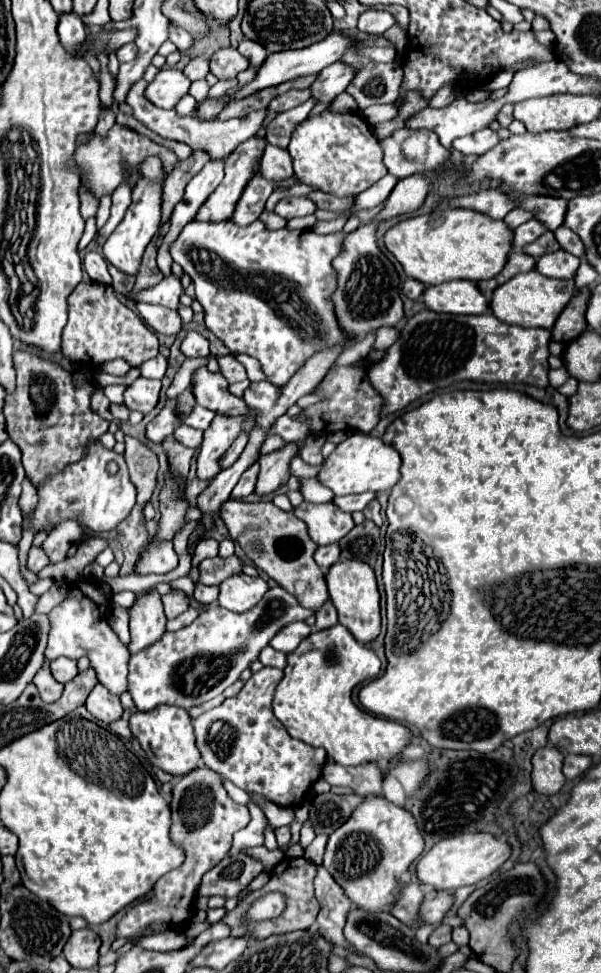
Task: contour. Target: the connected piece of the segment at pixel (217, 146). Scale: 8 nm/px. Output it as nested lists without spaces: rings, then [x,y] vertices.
[[[140,79],[130,87],[130,93],[126,95],[126,103],[132,107],[132,115],[146,125],[150,131],[158,133],[164,139],[174,139],[180,143],[190,145],[194,151],[204,151],[210,155],[210,159],[226,159],[242,141],[254,137],[258,133],[258,129],[262,127],[264,115],[266,111],[252,111],[246,117],[240,119],[228,119],[228,121],[198,121],[196,117],[178,117],[178,113],[174,109],[164,111],[154,107],[146,97],[144,97],[144,89],[146,89],[146,81]]]

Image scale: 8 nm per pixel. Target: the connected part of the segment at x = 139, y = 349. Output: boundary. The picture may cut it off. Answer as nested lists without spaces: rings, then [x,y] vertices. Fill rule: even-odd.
[[[80,283],[68,297],[68,323],[62,333],[62,355],[92,365],[112,361],[116,357],[126,359],[132,367],[138,367],[146,359],[158,355],[158,337],[150,327],[120,299],[110,285]]]

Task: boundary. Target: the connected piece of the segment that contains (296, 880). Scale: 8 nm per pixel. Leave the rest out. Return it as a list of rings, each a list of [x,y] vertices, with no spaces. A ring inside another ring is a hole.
[[[286,857],[286,859],[282,859],[274,869],[272,869],[272,873],[270,873],[270,881],[260,889],[260,891],[254,891],[254,893],[250,893],[248,895],[248,899],[256,899],[256,897],[260,897],[260,895],[266,895],[266,893],[272,893],[272,891],[280,891],[280,893],[284,893],[286,897],[288,897],[288,907],[286,907],[286,911],[282,913],[282,915],[278,915],[276,919],[270,919],[270,921],[264,921],[264,923],[252,923],[252,925],[248,925],[248,927],[240,927],[240,923],[238,923],[238,919],[240,919],[240,915],[248,909],[248,905],[250,905],[250,901],[248,899],[244,899],[234,911],[230,911],[230,913],[226,913],[226,917],[222,917],[222,923],[226,923],[228,927],[230,927],[230,935],[232,937],[240,937],[240,935],[246,935],[250,941],[252,939],[256,939],[256,941],[262,941],[262,939],[266,939],[266,937],[270,937],[270,935],[282,935],[282,933],[292,933],[292,931],[298,931],[298,929],[310,929],[312,925],[314,925],[314,921],[316,921],[316,915],[318,915],[318,911],[320,911],[320,905],[318,905],[318,901],[316,901],[316,897],[314,897],[314,875],[316,875],[316,865],[314,863],[310,863],[308,859],[304,859],[304,857]]]

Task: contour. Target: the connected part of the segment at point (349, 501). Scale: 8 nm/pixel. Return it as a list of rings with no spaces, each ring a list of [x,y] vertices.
[[[358,493],[358,495],[344,495],[340,499],[334,499],[334,505],[340,507],[342,511],[354,513],[354,511],[362,511],[372,499],[376,497],[376,493]]]

